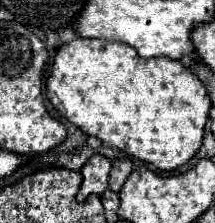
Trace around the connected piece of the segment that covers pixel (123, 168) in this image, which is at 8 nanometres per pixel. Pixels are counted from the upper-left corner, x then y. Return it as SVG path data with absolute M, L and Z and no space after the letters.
M119 158L113 162L113 168L111 168L111 174L109 174L109 188L113 192L119 192L123 182L127 180L127 176L131 174L133 170L133 162L127 160L127 158Z

